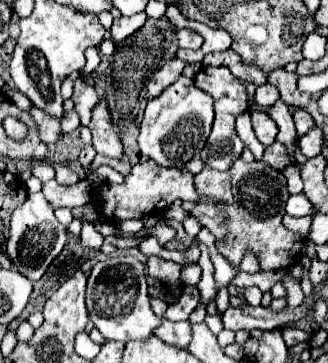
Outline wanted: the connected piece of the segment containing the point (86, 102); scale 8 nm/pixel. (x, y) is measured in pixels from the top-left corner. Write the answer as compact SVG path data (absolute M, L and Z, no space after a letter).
M74 80L72 100L76 104L76 112L80 116L80 124L86 126L90 122L90 110L94 108L94 102L98 102L98 92L96 92L94 84L88 84L88 82L82 82L82 80Z

